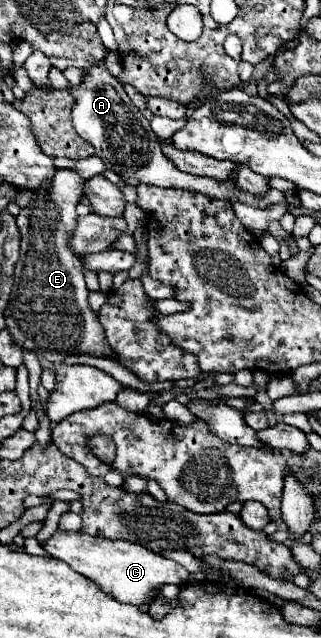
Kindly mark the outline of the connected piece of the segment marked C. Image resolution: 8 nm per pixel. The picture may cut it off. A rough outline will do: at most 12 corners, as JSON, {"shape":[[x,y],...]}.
{"shape":[[57,530],[41,542],[107,596],[143,606],[189,572],[125,540]]}

